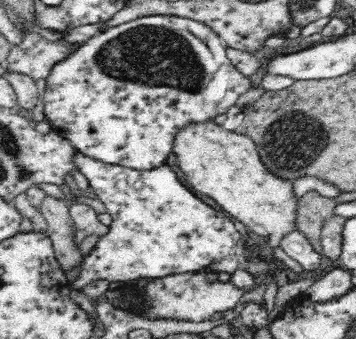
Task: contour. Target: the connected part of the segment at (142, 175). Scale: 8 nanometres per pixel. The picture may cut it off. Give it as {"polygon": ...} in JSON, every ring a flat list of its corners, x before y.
{"polygon":[[80,154,76,159,79,170,87,178,91,189,106,207,106,212,112,215,112,222,106,233,81,262,79,275,72,282,72,288,83,293,95,281,125,281,131,282,137,277,165,277,170,275,190,274,195,272,227,273,247,271,255,279,265,277,267,282,284,269,276,259,267,259,261,244,247,245,241,232,234,226,228,211,217,211,201,198,195,197,195,192,189,191,177,177,177,173,169,165,161,165,153,170,135,170,127,167,102,163,96,159]]}

